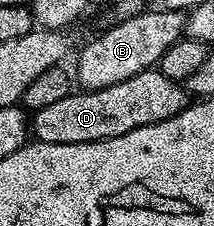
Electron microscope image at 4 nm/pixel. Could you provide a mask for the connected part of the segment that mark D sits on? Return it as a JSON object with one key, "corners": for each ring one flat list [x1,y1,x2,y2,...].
{"corners":[[149,69,106,89,73,90,71,95,62,97,62,101,55,105,35,111,30,119,30,131,38,143,78,145,102,141,110,137,122,137,122,133,130,133,130,129,142,129,158,121,166,121,184,110,189,102,190,96,181,84,170,81,170,77,166,77,159,69]]}

